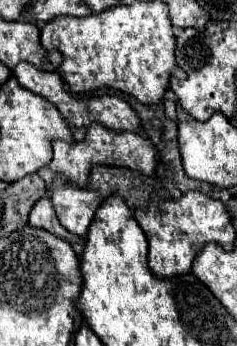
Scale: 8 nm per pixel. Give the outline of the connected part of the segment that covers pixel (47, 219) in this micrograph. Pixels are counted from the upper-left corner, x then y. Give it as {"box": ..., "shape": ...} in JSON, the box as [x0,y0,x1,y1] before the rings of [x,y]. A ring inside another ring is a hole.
{"box":[30,197,84,245],"shape":[[[42,197],[42,199],[36,203],[36,207],[32,207],[32,211],[30,211],[30,225],[36,227],[36,229],[46,229],[46,231],[54,233],[56,237],[60,237],[60,239],[64,239],[64,241],[68,241],[68,243],[82,243],[82,245],[84,245],[84,239],[72,235],[70,231],[66,231],[66,229],[60,225],[60,221],[58,221],[58,217],[56,217],[56,211],[54,211],[54,207],[52,207],[52,201],[46,199],[46,197]]]}

